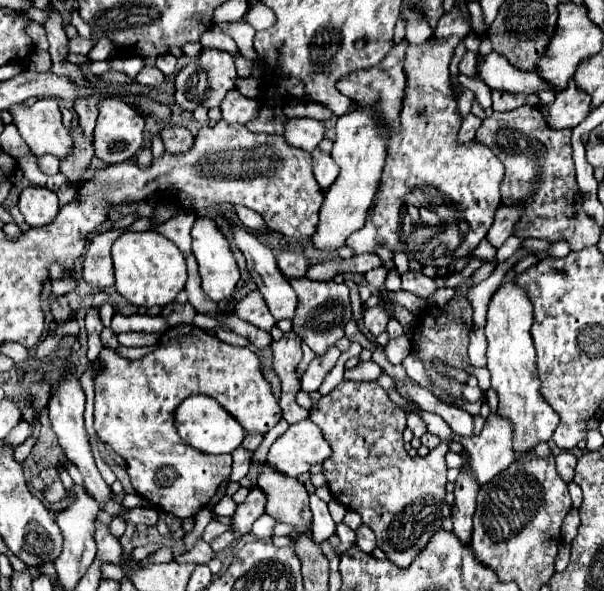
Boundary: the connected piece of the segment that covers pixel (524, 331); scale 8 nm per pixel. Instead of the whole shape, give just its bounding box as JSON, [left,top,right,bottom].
[485,278,559,456]

